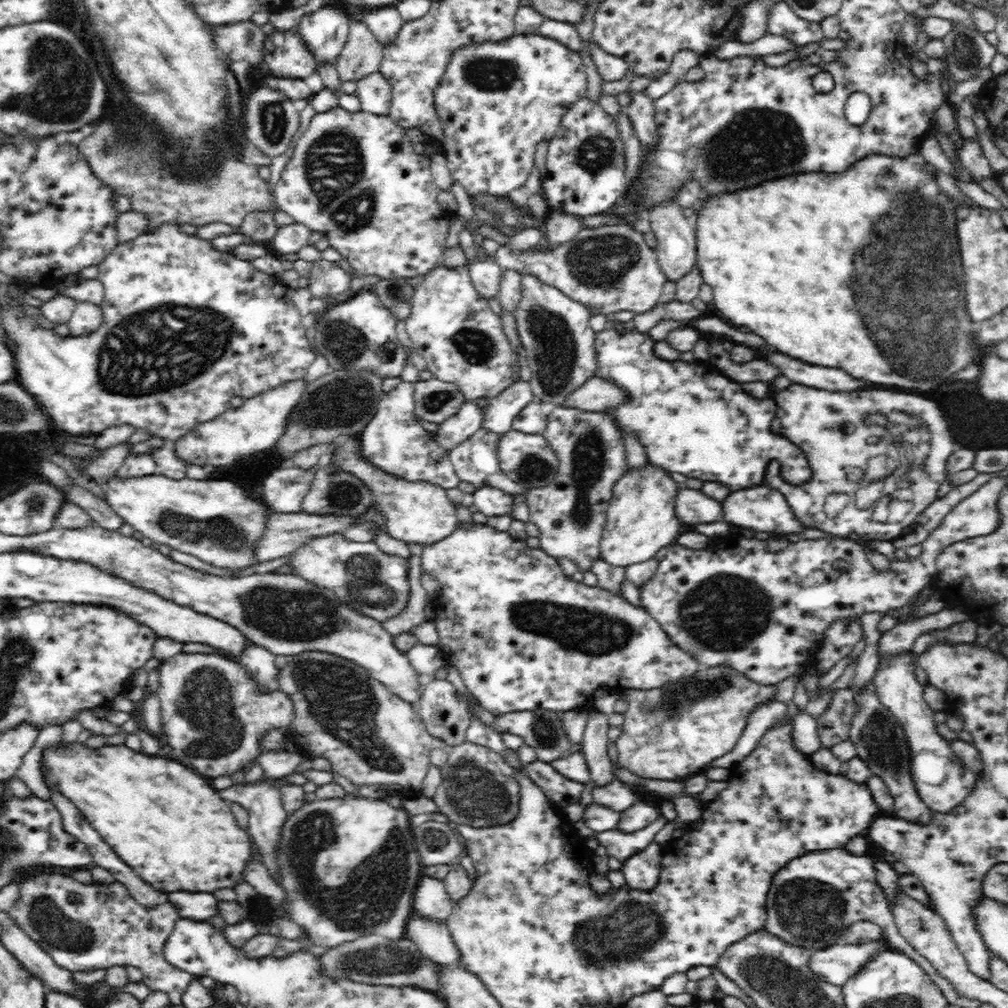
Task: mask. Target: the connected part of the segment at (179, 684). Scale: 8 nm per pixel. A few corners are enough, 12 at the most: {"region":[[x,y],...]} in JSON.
{"region":[[234,657],[159,668],[166,742],[212,780],[259,770],[292,700]]}

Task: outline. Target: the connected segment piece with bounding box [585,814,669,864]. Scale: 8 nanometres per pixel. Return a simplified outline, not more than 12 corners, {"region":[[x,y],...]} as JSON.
{"region":[[660,815],[635,833],[596,833],[595,844],[622,864],[655,842],[669,820]]}

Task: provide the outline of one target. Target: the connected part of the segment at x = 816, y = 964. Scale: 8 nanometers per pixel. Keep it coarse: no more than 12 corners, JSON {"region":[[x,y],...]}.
{"region":[[838,942],[813,951],[812,973],[842,989],[882,948]]}

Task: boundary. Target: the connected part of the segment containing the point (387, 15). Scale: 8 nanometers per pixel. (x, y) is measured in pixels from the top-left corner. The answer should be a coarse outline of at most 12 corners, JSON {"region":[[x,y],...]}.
{"region":[[394,6],[363,12],[367,25],[383,48],[405,23]]}

